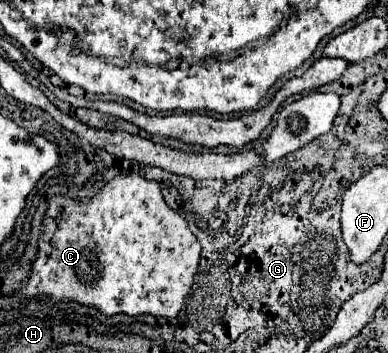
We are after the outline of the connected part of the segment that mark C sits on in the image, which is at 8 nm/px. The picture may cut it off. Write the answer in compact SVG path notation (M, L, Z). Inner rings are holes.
M118 174L88 200L66 196L54 196L50 200L38 238L38 254L24 280L24 298L46 296L56 302L74 300L98 306L108 316L118 312L130 316L146 312L174 318L192 288L198 260L200 242L190 232L186 220L164 202L160 186L140 174Z

